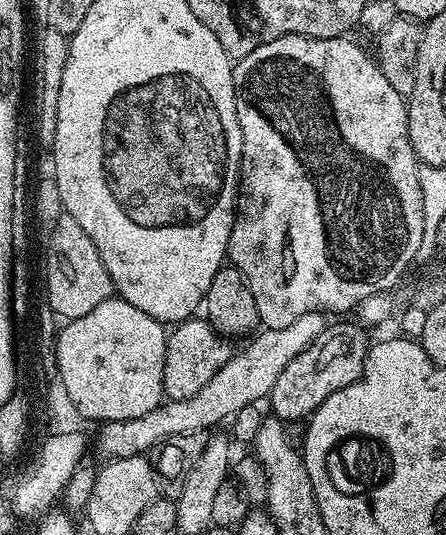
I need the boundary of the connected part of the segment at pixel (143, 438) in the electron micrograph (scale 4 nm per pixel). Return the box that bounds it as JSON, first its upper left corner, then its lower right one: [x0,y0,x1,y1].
[98,313,327,458]

